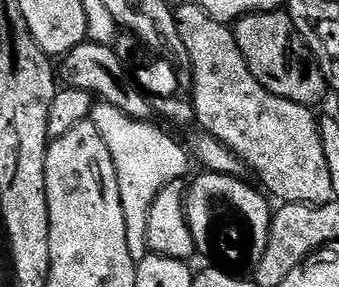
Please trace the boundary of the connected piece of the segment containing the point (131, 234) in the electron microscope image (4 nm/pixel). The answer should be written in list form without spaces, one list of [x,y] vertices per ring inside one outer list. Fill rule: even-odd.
[[[101,102],[99,104],[98,109],[93,110],[90,116],[91,126],[94,126],[98,129],[98,133],[102,137],[102,141],[106,141],[106,149],[110,149],[110,157],[114,161],[114,169],[116,170],[116,176],[118,177],[118,193],[122,197],[122,217],[126,217],[126,245],[130,245],[130,249],[137,256],[143,257],[149,254],[148,250],[148,242],[146,241],[146,220],[150,218],[150,205],[154,205],[154,197],[158,197],[158,193],[163,187],[166,185],[170,185],[176,179],[184,179],[187,176],[188,171],[188,159],[190,163],[190,155],[187,150],[184,151],[179,147],[178,144],[175,143],[174,140],[171,139],[170,136],[167,135],[166,132],[163,131],[165,128],[163,126],[157,125],[155,122],[149,121],[147,119],[135,119],[134,117],[130,117],[126,113],[122,113],[118,109],[114,109],[111,107],[109,103]]]

